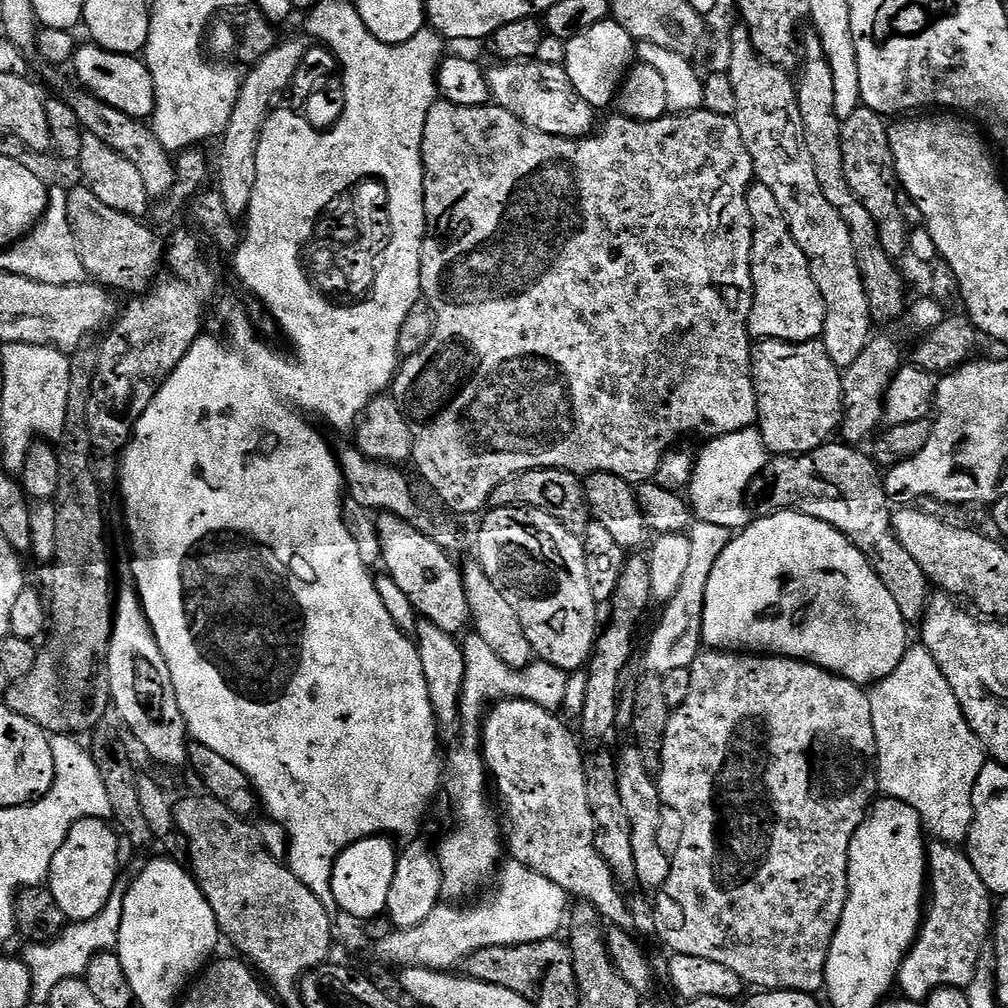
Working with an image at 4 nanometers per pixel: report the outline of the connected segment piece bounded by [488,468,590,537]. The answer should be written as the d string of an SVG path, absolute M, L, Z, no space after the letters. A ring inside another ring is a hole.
M535 468L512 476L499 484L494 494L490 494L488 508L537 508L550 514L550 518L562 522L566 530L570 530L578 537L583 537L586 526L590 523L584 480L577 473L567 472L561 468Z

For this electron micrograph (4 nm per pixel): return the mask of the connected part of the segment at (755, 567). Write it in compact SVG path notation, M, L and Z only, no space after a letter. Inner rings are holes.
M774 512L753 519L748 527L733 535L730 546L722 550L714 571L710 573L710 582L706 582L706 606L704 607L704 644L709 649L729 654L775 654L790 660L803 660L806 664L814 664L825 668L836 676L846 678L861 686L875 685L877 680L884 680L902 662L905 652L910 647L908 641L909 625L904 623L902 614L898 614L898 606L894 602L894 594L882 586L882 578L872 569L872 564L854 547L834 526L826 522L818 522L818 518L810 518L801 512Z

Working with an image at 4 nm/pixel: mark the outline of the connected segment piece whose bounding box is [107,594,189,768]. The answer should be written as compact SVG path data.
M139 595L125 602L124 608L117 607L112 618L112 637L108 639L108 681L112 691L110 701L114 712L124 719L123 727L132 731L132 736L157 760L168 768L180 768L189 763L189 745L184 740L189 739L188 727L184 721L182 710L178 706L178 698L174 690L174 682L170 678L170 666L166 666L166 658L162 658L162 650L156 641L154 630L144 613Z

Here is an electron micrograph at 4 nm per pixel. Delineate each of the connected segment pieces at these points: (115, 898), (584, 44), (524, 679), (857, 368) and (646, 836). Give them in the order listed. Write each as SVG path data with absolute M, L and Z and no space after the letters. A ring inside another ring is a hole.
M131 875L117 876L116 885L110 894L108 904L97 916L83 922L69 923L55 940L48 943L29 943L27 945L28 949L22 953L22 959L32 975L31 1003L33 1005L47 1005L59 984L83 977L84 971L90 966L90 962L95 956L100 952L110 952L115 949L122 926L124 896L128 893L128 887L132 885L132 882Z
M606 19L598 22L598 26L590 26L590 30L582 30L573 40L566 43L566 58L563 68L578 94L590 102L590 106L597 110L603 110L608 103L617 99L620 84L628 74L637 59L637 41L633 40L622 26L614 19Z
M475 634L469 636L468 644L466 640L468 658L466 711L462 716L465 725L479 725L482 713L489 701L525 700L549 710L560 710L560 707L565 706L568 699L567 680L569 673L562 671L558 666L547 664L545 660L541 659L537 659L526 668L511 668L506 666L506 662L502 662L502 658L498 658L498 654L494 654L494 650L490 650L490 646L486 646L486 642L482 642L480 636Z
M878 334L868 341L866 349L858 356L853 366L843 371L844 414L841 416L840 434L843 434L841 437L845 443L856 446L875 435L880 420L882 422L884 418L884 397L903 362L897 342Z
M629 746L618 752L616 756L618 770L618 794L622 798L622 807L626 809L626 818L630 818L630 842L634 846L634 870L636 884L644 887L649 894L655 894L670 878L672 861L658 846L658 822L662 822L664 803L660 797L659 783L653 773L646 770L646 762L642 762L639 748Z

